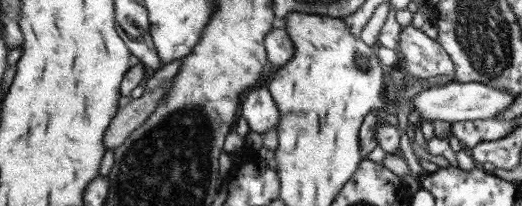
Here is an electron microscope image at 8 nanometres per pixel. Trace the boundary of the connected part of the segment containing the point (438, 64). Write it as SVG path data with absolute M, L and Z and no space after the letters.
M413 25L403 27L398 47L408 75L416 79L430 79L437 75L454 77L452 58L435 39L426 36L420 28Z

